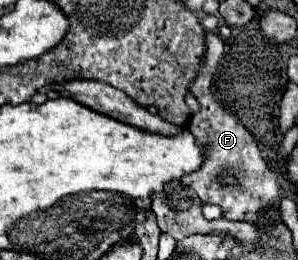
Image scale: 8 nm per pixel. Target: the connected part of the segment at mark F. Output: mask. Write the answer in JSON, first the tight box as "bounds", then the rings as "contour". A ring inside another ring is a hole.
{"bounds":[182,33,282,223],"contour":[[[206,33],[204,67],[200,75],[194,79],[194,83],[190,85],[192,95],[200,101],[200,111],[194,113],[188,123],[188,129],[192,129],[192,135],[198,147],[204,149],[204,163],[200,169],[192,171],[192,175],[184,175],[182,183],[192,187],[204,203],[220,205],[224,209],[226,219],[254,223],[256,219],[262,217],[262,209],[278,205],[282,197],[282,189],[280,189],[276,175],[270,171],[270,167],[262,159],[258,143],[248,133],[248,129],[234,115],[230,115],[218,101],[214,101],[210,93],[210,79],[212,79],[212,73],[216,71],[218,59],[222,57],[222,51],[224,51],[224,43],[220,35]],[[222,171],[232,171],[234,177],[238,179],[238,185],[220,183]]]}

